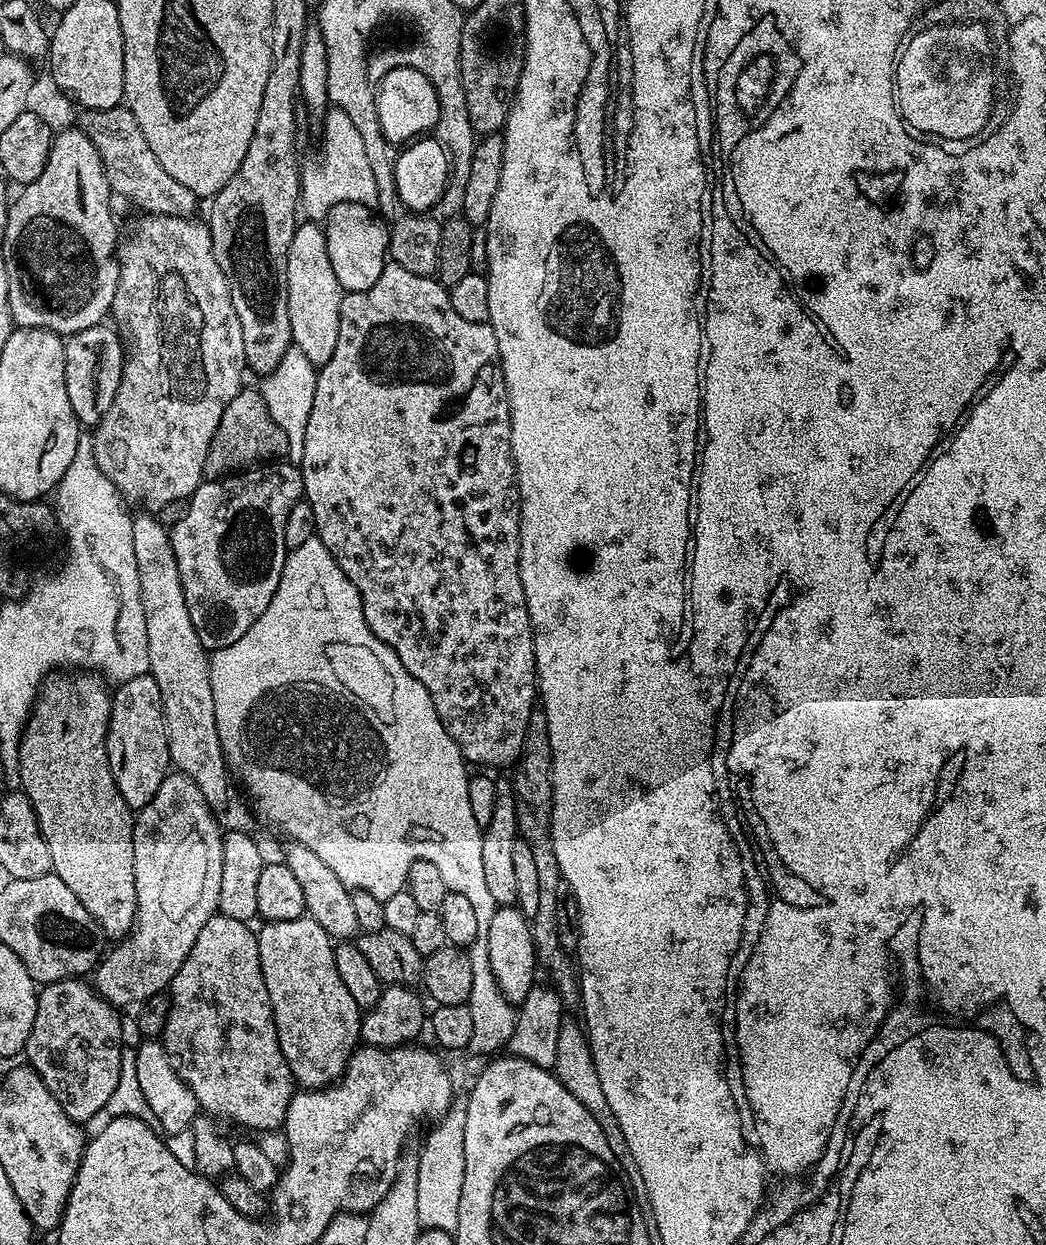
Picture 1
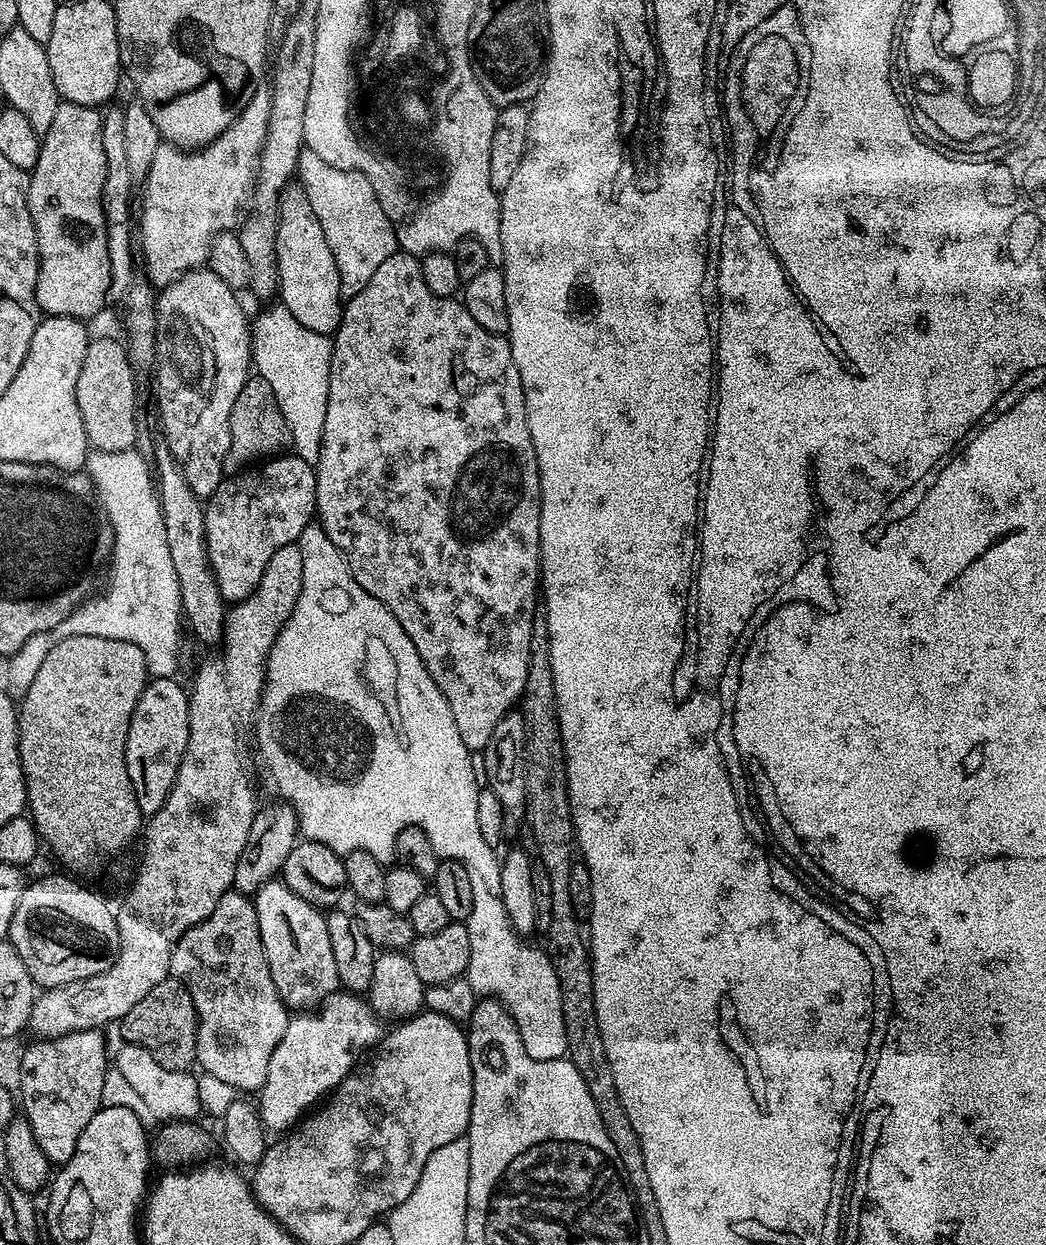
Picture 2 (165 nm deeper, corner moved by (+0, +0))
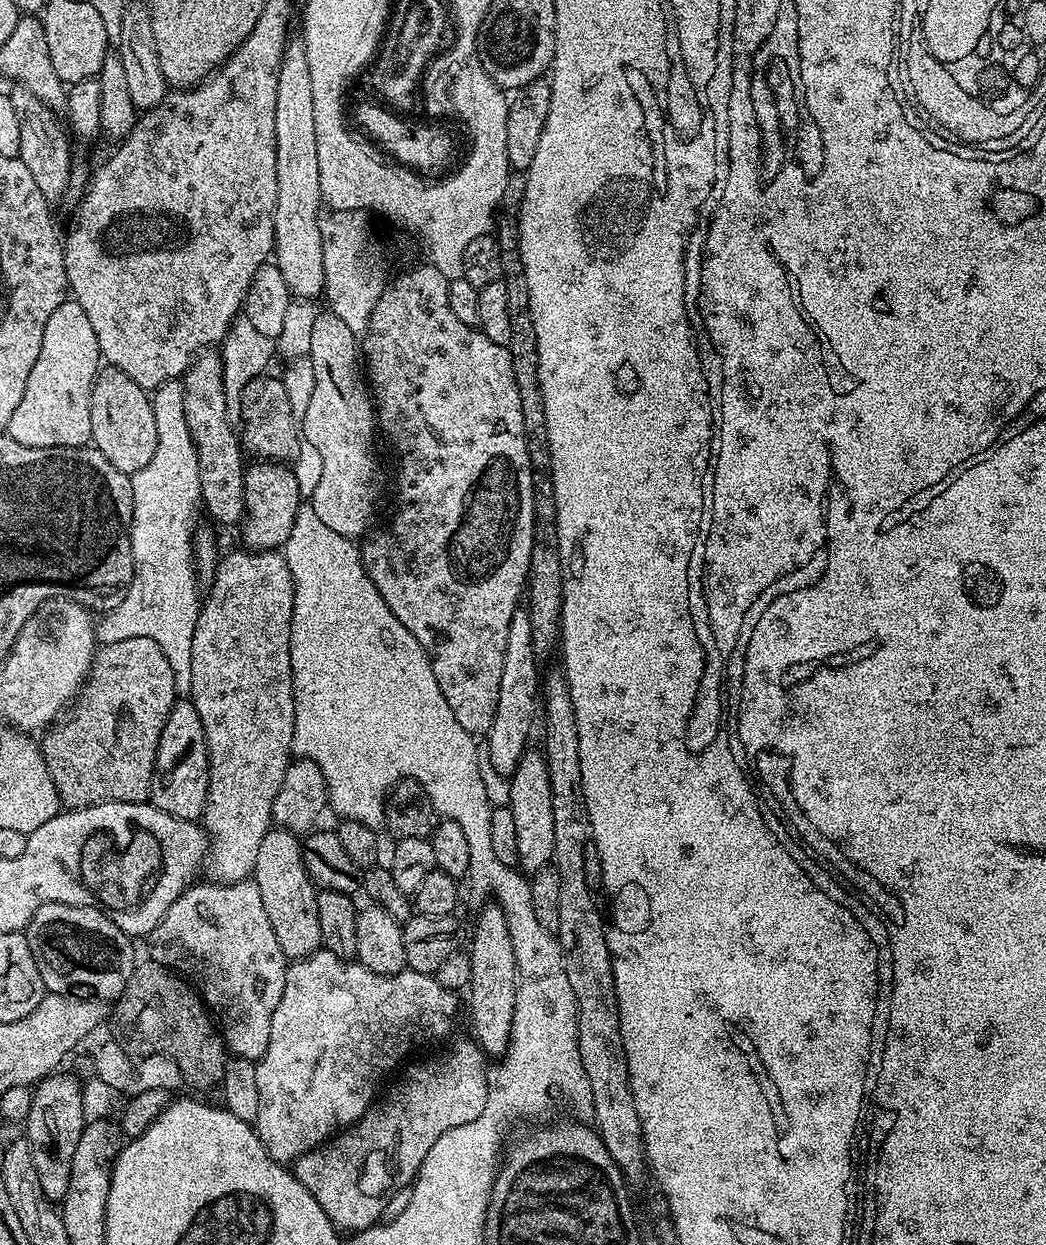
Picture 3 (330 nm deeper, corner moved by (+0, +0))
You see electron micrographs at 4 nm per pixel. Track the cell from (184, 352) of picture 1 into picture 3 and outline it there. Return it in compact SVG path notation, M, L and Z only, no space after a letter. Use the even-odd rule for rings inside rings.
M205 350L193 359L188 371L182 377L184 385L184 413L186 426L190 430L192 440L196 443L198 454L198 470L200 471L200 499L203 511L209 512L220 524L239 525L244 518L244 470L246 456L242 451L240 437L234 431L234 424L228 421L230 405L226 402L224 389L224 362L215 351Z

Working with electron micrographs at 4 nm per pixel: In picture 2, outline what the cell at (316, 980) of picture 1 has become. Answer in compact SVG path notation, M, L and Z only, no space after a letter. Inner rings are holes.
M280 878L270 880L262 885L254 894L254 903L258 914L258 930L262 938L262 950L266 950L266 962L270 966L270 978L274 978L274 986L278 986L278 994L282 998L282 1002L289 1010L315 1010L319 1008L328 997L335 996L340 988L338 966L334 966L334 950L330 950L330 930L325 913L321 909L315 908L310 902L298 898L298 894L294 894L294 890L290 890L290 886L286 886L283 879Z

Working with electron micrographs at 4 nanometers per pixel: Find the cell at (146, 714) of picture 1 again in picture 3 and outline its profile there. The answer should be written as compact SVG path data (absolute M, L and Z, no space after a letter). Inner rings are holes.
M177 699L166 718L166 726L162 726L162 734L158 738L158 750L154 758L150 803L174 818L194 821L199 821L203 817L204 807L208 805L208 743L206 734L202 730L202 718L191 699Z

